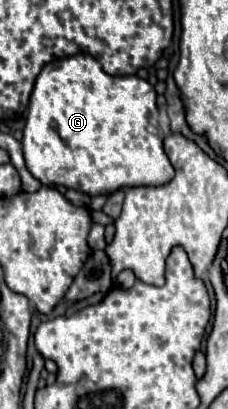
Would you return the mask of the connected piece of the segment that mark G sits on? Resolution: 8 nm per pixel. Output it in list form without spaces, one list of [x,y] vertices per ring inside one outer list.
[[[84,53],[48,63],[36,77],[28,117],[22,135],[22,151],[26,169],[42,185],[64,185],[90,197],[110,195],[116,189],[136,185],[164,185],[174,177],[172,163],[162,147],[164,133],[158,125],[158,107],[154,87],[136,77],[112,77],[102,65]]]

